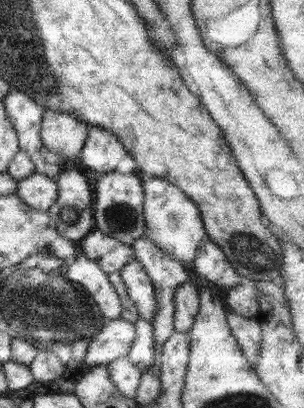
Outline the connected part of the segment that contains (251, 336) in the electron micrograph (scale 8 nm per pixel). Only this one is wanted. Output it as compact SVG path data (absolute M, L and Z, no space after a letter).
M231 310L226 316L226 321L245 359L254 368L262 344L262 328L257 317L245 318Z

